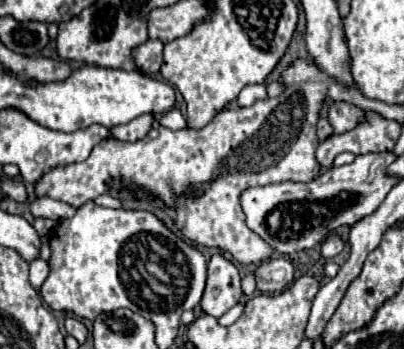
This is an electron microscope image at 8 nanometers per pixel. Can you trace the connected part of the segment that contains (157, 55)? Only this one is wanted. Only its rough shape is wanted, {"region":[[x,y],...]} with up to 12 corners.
{"region":[[149,40],[133,50],[137,70],[161,70],[163,44]]}

